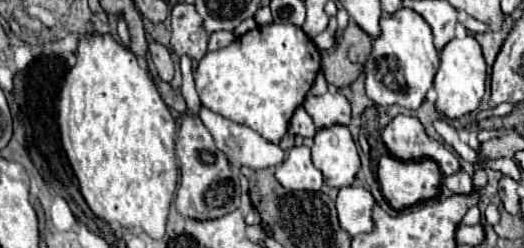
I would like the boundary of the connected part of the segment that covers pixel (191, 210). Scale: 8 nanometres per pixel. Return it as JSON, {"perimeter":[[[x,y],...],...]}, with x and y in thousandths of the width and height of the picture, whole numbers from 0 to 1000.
{"perimeter":[[[351,222],[344,246],[347,270],[347,383],[355,399],[359,440],[366,464],[351,464],[347,504],[340,520],[340,569],[336,569],[336,625],[344,641],[344,754],[336,778],[336,843],[347,875],[363,875],[374,891],[401,891],[416,883],[431,859],[443,859],[458,827],[458,754],[447,722],[443,673],[431,641],[431,625],[408,585],[408,560],[401,528],[385,504],[378,480],[382,448],[382,399],[370,359],[370,310],[366,310],[366,246]]]}

